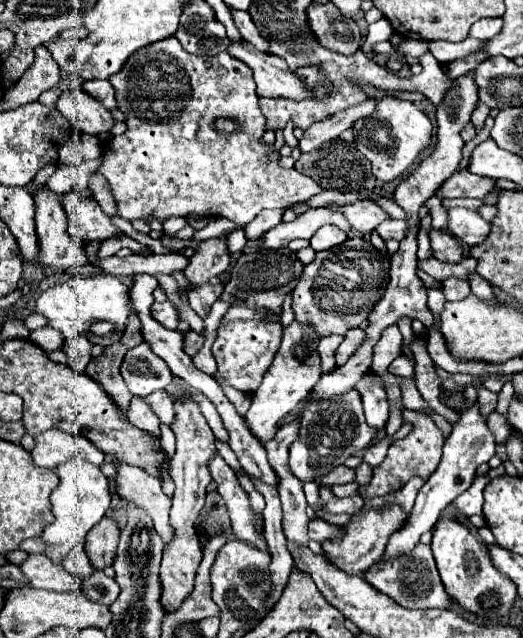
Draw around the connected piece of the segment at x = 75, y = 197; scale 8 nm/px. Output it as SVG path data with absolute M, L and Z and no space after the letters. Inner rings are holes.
M79 190L63 196L63 208L69 222L69 234L79 248L91 242L115 238L121 230L113 226L111 218L99 208L95 198L83 198Z

